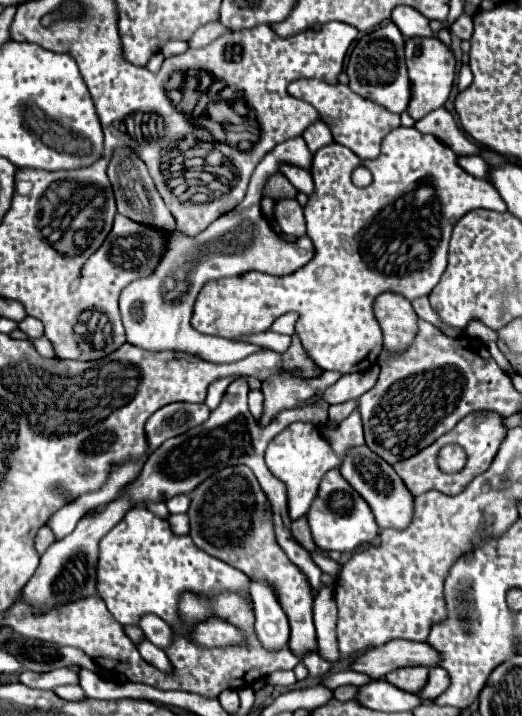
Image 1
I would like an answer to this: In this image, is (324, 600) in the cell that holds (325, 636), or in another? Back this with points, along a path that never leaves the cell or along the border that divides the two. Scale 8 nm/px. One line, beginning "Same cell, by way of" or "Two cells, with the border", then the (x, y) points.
Same cell, by way of (323, 626)

